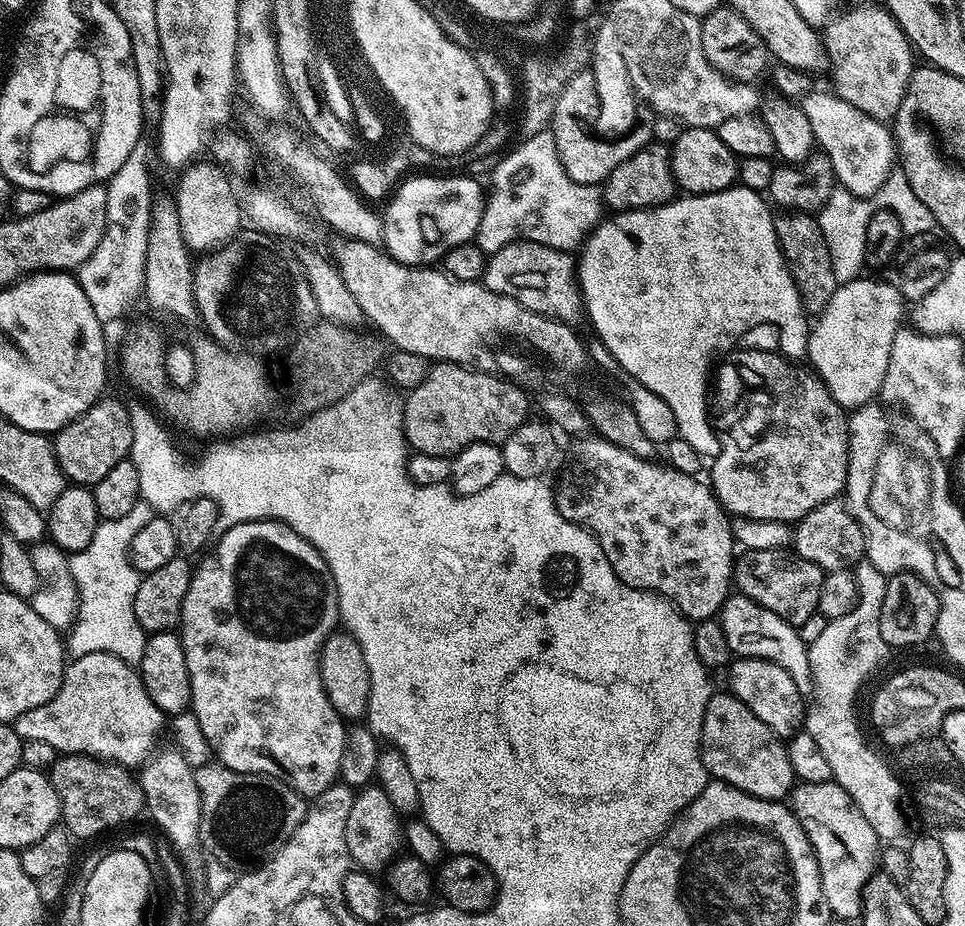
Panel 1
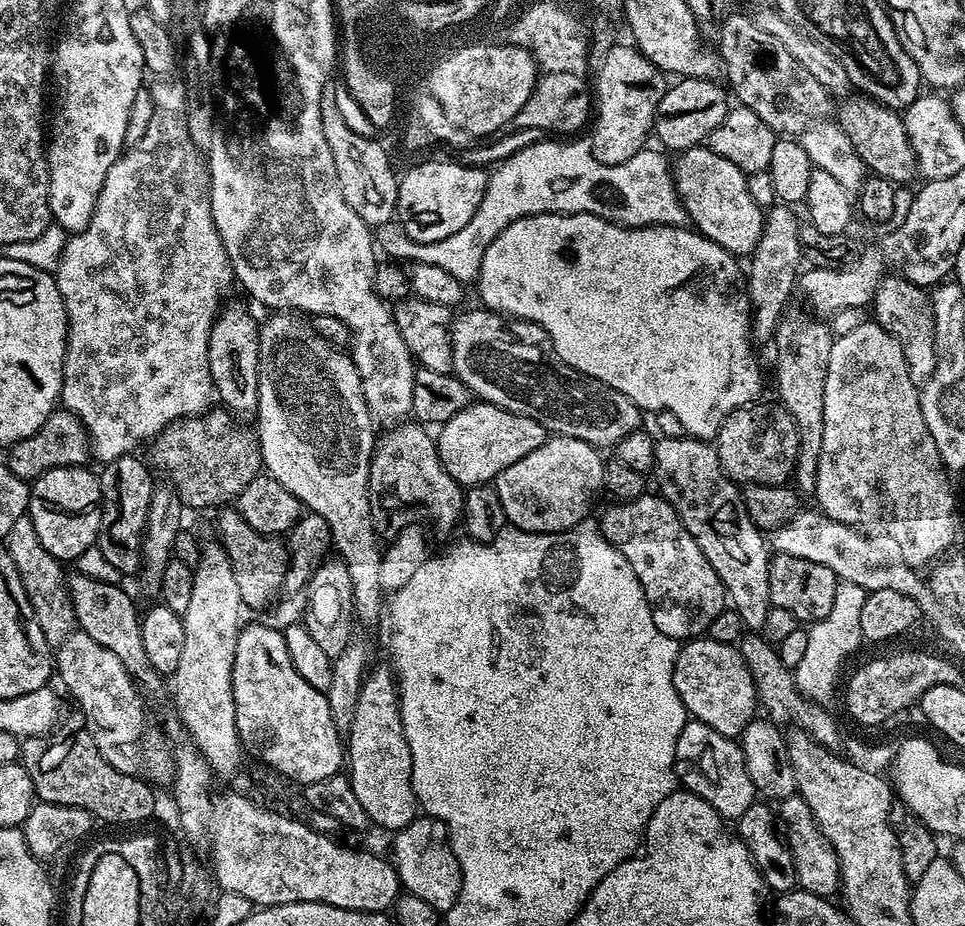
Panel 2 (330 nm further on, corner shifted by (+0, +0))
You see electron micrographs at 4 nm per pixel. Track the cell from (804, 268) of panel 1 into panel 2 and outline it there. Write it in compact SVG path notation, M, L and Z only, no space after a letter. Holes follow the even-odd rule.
M792 316L776 329L776 392L779 403L791 414L796 423L800 449L791 479L797 493L815 493L818 462L822 454L822 406L826 398L826 370L830 366L830 350L834 332L824 324L811 324L804 316Z

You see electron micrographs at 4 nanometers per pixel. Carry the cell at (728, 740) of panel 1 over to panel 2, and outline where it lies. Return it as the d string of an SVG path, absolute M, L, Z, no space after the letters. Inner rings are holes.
M689 719L682 734L678 734L676 775L687 791L710 802L717 814L728 822L739 821L758 796L754 782L750 782L750 770L746 770L746 758L739 743L731 736L718 734L718 730L700 720Z

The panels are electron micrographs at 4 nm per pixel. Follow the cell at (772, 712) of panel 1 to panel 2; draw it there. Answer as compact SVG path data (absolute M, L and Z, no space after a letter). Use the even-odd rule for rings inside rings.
M707 638L689 640L681 647L674 666L674 690L678 690L678 698L682 698L684 708L693 720L700 720L706 726L718 730L718 734L739 738L746 726L758 716L758 701L754 678L750 678L750 670L733 645L714 642Z

